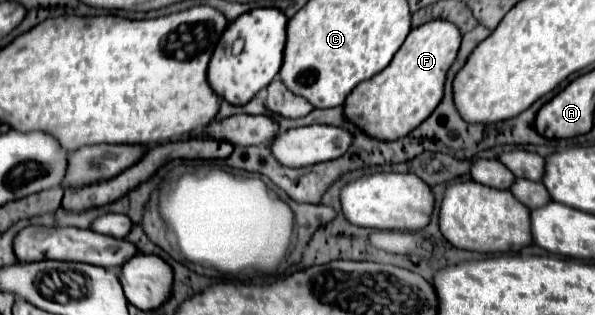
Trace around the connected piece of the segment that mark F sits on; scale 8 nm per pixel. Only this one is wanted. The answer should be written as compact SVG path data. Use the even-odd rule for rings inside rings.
M432 20L432 22L426 22L414 28L408 34L404 46L394 56L394 62L390 62L390 66L386 66L382 74L376 74L374 78L370 78L370 82L362 82L362 86L354 88L348 94L344 102L344 118L356 124L366 136L376 138L376 140L396 140L396 138L410 134L416 126L420 126L434 112L434 108L438 106L438 100L442 100L444 78L446 78L450 64L454 62L458 54L460 40L462 40L460 30L452 22L446 22L446 20Z

